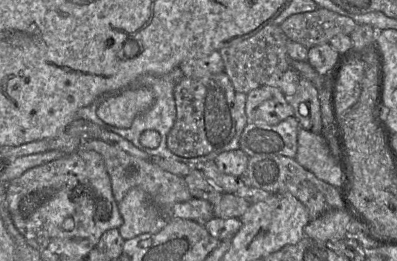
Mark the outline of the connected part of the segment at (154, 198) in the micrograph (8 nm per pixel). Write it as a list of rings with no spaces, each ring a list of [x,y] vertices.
[[[83,140],[79,150],[93,150],[99,153],[106,166],[111,180],[112,193],[119,203],[132,188],[138,187],[145,191],[151,202],[167,217],[171,217],[172,207],[176,203],[186,202],[192,197],[184,177],[161,169],[154,161],[134,157],[120,147],[102,140]]]

